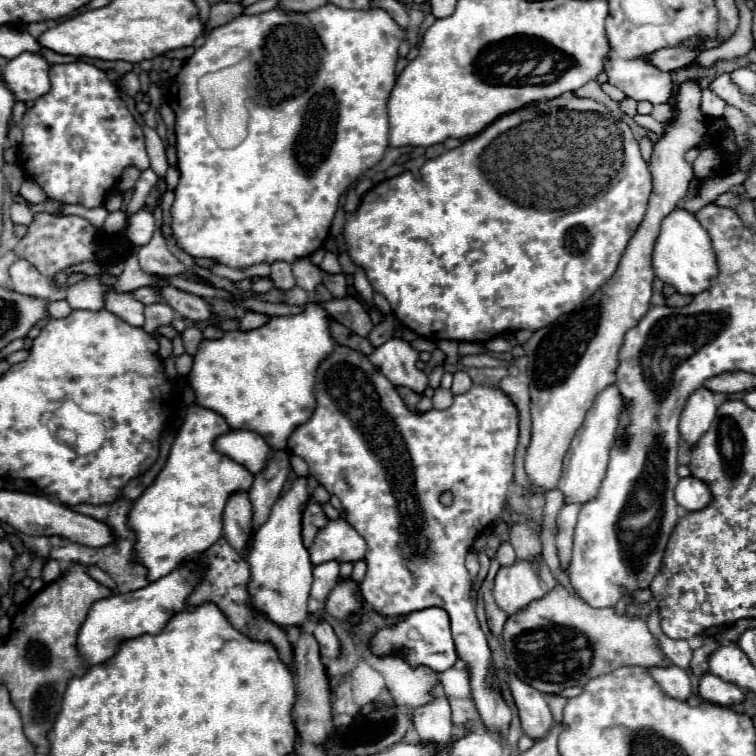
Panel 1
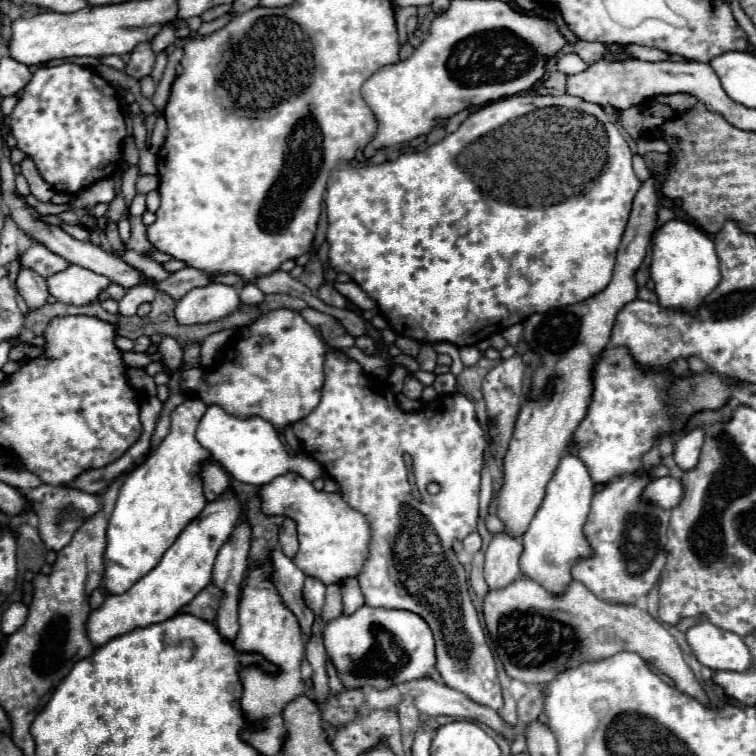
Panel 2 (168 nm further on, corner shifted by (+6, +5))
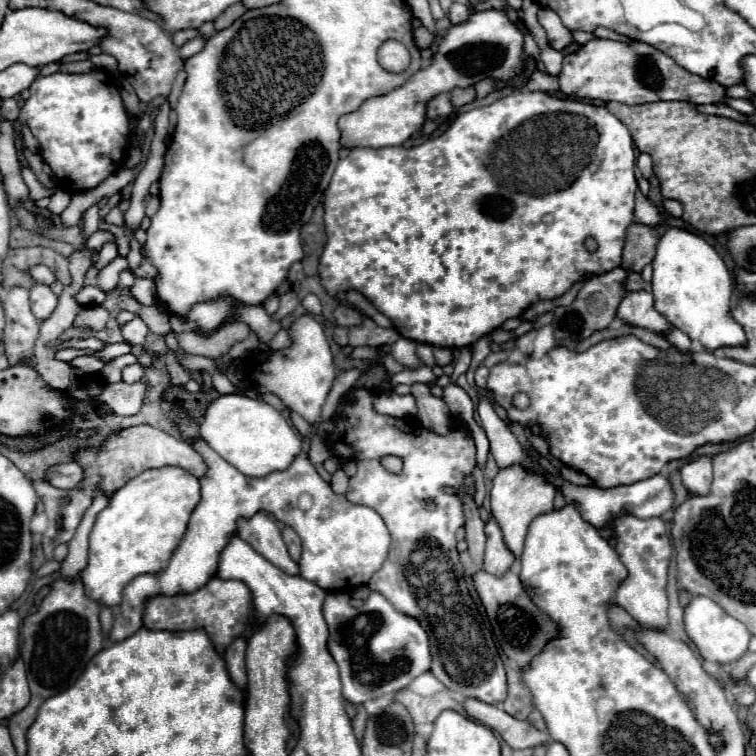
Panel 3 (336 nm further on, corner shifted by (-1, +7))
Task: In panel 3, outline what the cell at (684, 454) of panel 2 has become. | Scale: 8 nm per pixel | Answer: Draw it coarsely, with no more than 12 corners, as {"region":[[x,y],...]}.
{"region":[[699,457],[681,467],[689,495],[707,495],[711,459]]}

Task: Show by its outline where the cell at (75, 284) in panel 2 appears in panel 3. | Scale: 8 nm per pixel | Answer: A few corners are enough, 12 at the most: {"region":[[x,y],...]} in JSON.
{"region":[[33,265],[27,273],[37,281],[51,285],[55,275],[45,265]]}

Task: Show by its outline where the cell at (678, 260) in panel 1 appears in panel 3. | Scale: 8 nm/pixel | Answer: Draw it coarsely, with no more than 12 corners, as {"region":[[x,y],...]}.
{"region":[[667,229],[655,309],[707,351],[745,345],[731,275],[703,237]]}

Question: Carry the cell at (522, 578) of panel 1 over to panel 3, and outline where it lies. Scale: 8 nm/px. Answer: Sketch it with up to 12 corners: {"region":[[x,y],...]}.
{"region":[[485,523],[483,571],[503,575],[515,561],[499,525]]}

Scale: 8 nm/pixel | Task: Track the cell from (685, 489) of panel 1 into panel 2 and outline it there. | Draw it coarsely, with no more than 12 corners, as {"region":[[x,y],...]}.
{"region":[[660,477],[644,489],[654,505],[672,509],[682,501],[682,481]]}

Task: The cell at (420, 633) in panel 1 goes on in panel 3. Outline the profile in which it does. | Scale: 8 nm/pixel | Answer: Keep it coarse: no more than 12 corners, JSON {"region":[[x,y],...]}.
{"region":[[377,591],[327,593],[329,653],[353,705],[431,667],[429,637]]}

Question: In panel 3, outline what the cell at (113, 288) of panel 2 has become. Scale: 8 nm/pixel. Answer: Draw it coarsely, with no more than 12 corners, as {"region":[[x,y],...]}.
{"region":[[85,285],[77,293],[77,303],[99,305],[105,291]]}

